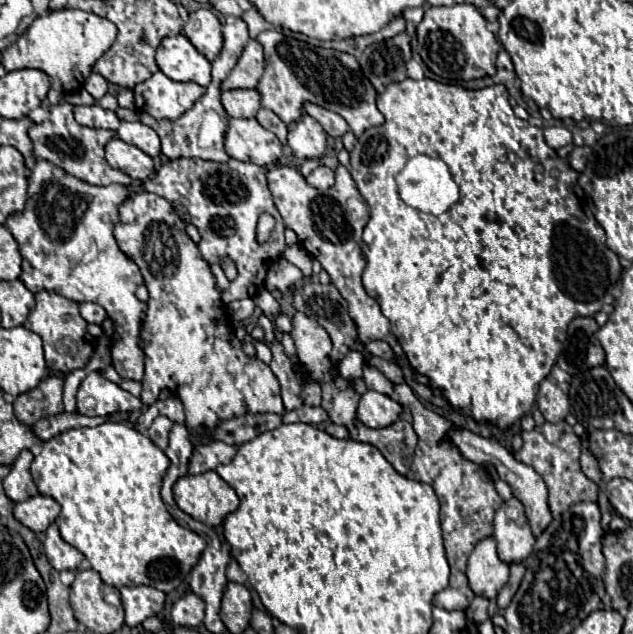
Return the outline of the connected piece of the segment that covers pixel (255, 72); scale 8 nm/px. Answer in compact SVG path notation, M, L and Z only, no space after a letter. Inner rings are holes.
M249 40L239 58L237 66L229 74L229 78L221 84L223 90L229 88L255 88L263 76L263 46L257 40Z

